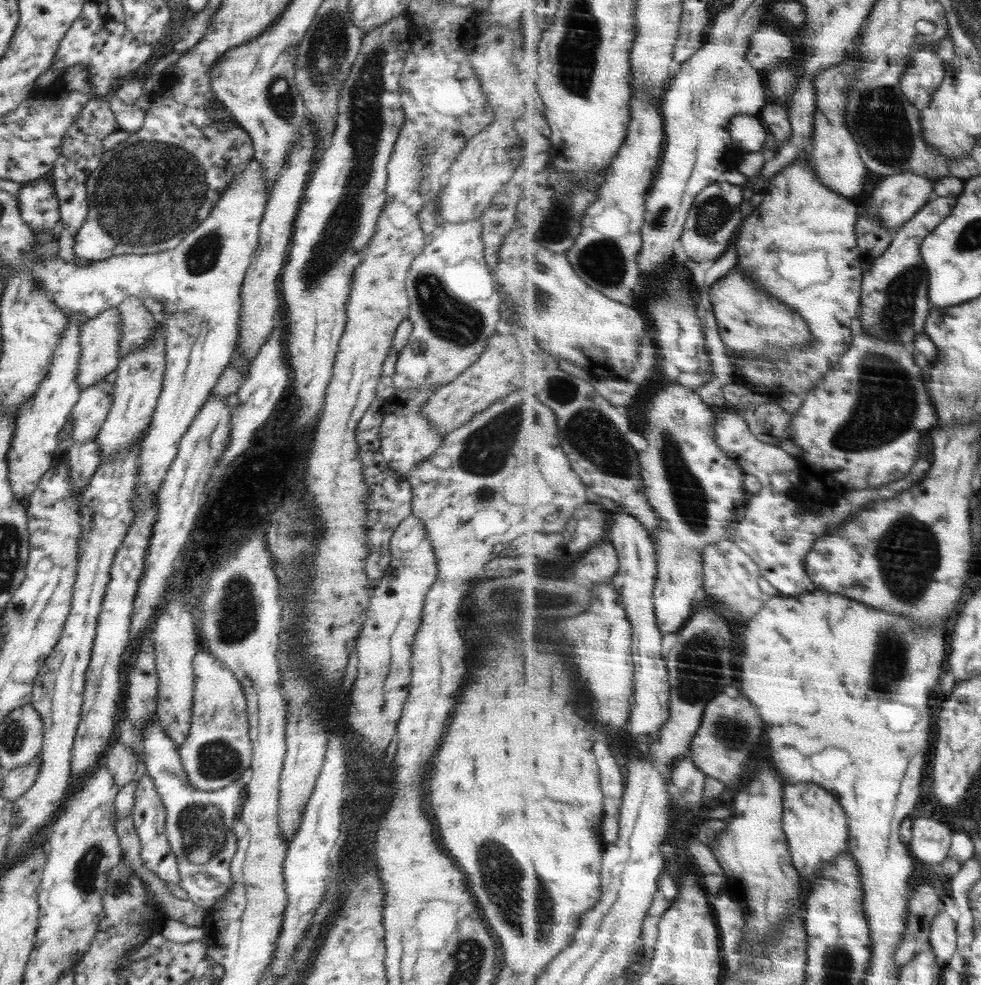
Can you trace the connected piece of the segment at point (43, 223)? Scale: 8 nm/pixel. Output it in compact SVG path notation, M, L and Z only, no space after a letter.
M41 177L24 183L16 197L22 221L31 230L51 230L60 221L58 197L52 180Z

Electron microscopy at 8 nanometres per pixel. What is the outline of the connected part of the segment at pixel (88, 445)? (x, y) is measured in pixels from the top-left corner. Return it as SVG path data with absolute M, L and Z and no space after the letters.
M93 438L86 442L75 442L68 450L67 460L64 463L69 468L71 482L77 488L85 488L101 464L97 440Z

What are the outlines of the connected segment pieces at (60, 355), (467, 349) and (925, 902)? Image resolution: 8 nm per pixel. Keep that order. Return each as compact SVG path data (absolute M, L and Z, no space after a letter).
M73 314L67 316L69 325L65 328L58 346L54 349L53 360L51 360L48 374L46 378L39 384L38 390L34 396L30 397L28 402L25 402L19 408L16 416L16 428L11 440L11 449L7 452L6 458L8 463L8 474L10 486L12 487L13 495L18 499L25 501L32 491L37 487L38 480L41 476L52 466L54 462L54 450L58 446L58 432L64 427L66 422L70 419L72 407L78 402L79 396L83 388L77 382L78 363L81 353L80 346L80 325L82 322L79 318L75 318Z
M481 217L456 224L441 222L439 231L428 239L423 251L412 261L405 290L410 301L408 320L413 324L413 331L409 343L399 352L395 373L390 377L396 389L426 390L452 382L478 360L488 339L502 327L503 302L492 270L485 261L482 227Z
M928 883L919 885L918 890L914 892L914 898L911 898L910 906L908 906L908 910L911 910L909 914L909 930L907 930L907 936L901 942L901 947L897 950L897 958L895 958L900 968L911 963L912 959L920 955L921 952L931 948L933 922L941 913L941 906L943 906L943 902L940 901L940 896L938 896L938 892L936 892L934 886Z

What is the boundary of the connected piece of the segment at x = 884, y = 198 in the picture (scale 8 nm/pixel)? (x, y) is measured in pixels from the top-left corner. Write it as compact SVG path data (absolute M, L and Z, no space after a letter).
M916 173L886 177L870 194L871 197L867 201L863 201L862 214L866 212L878 217L885 226L897 232L901 227L910 223L929 204L929 198L935 189L936 186L932 179Z

